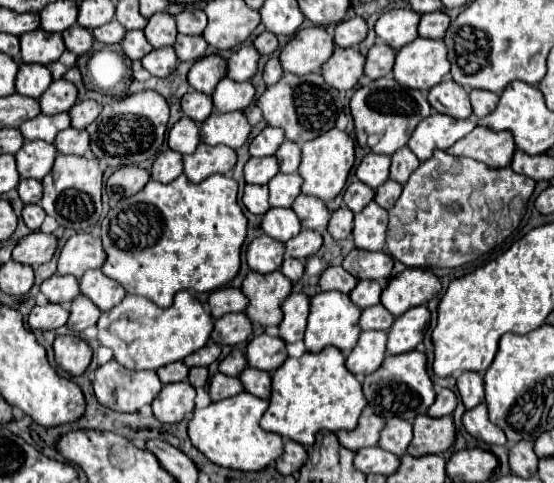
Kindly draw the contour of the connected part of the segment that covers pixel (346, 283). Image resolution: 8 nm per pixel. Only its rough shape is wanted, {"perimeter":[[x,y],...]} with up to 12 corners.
{"perimeter":[[328,267],[320,277],[322,291],[350,293],[358,279],[344,267]]}

